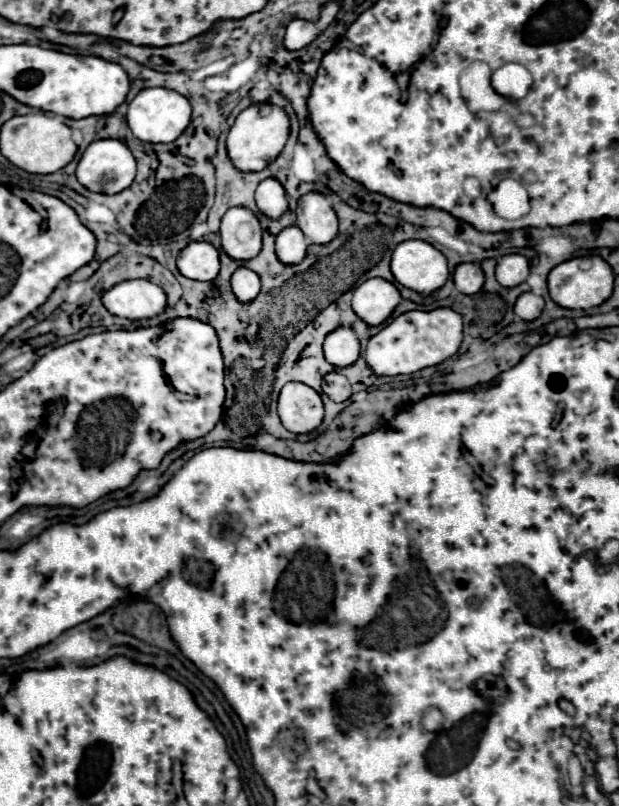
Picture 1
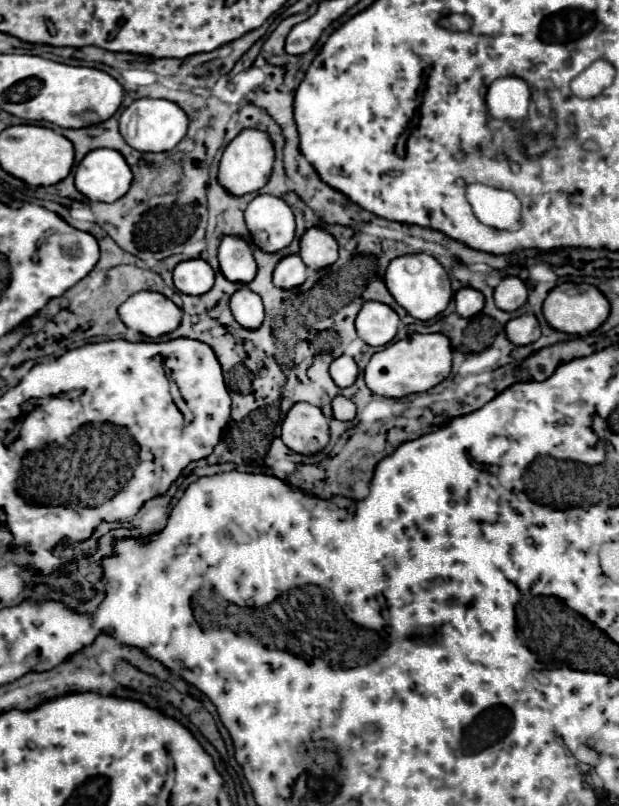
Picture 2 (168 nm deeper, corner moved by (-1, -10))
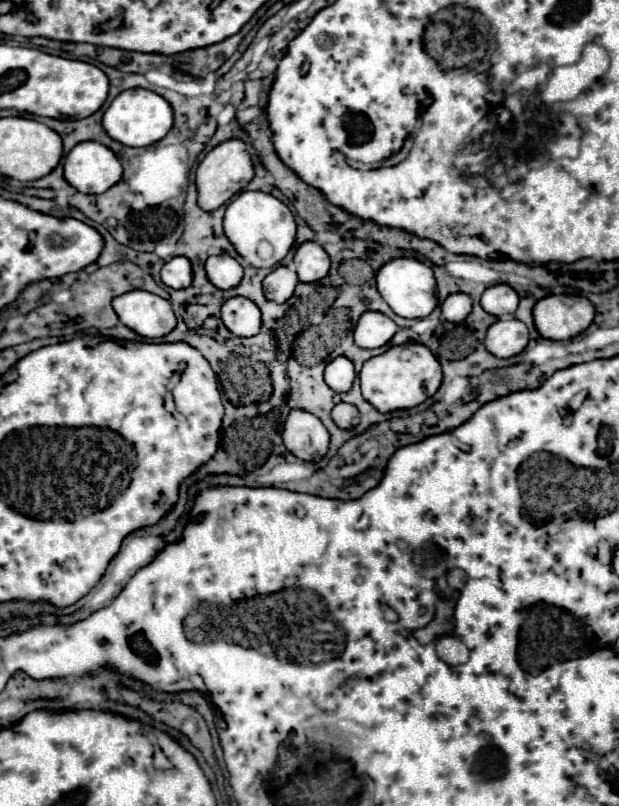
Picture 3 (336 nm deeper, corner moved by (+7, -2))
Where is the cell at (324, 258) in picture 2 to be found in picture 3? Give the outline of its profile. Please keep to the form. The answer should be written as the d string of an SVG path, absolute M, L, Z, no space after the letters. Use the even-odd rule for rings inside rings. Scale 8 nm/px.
M307 240L301 246L297 246L293 266L295 266L295 272L301 282L315 282L315 280L321 280L323 276L327 276L329 256L321 244Z

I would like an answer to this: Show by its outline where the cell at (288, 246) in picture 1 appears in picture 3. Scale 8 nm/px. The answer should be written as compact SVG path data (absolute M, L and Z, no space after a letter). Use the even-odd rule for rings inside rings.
M279 266L271 274L267 274L267 278L263 280L263 290L269 300L283 304L291 298L297 282L299 278L291 266Z

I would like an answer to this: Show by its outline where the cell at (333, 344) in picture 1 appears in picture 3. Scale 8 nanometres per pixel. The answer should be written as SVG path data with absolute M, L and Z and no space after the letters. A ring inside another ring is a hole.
M345 356L333 358L327 368L325 368L325 382L335 390L335 392L347 392L355 380L355 370L353 362Z

